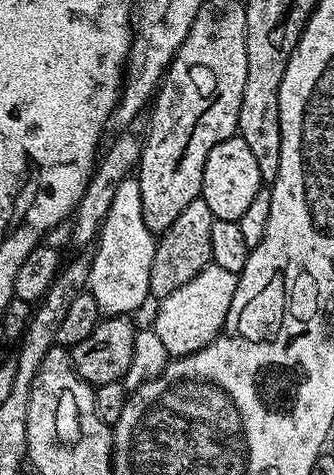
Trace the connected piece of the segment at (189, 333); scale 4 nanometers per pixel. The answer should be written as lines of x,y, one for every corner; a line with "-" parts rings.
215,263
205,265
185,286
177,286
173,294
158,301
153,331
165,345
168,357
188,356
201,350
206,344
212,344
217,334
223,330
223,323
229,314
233,294
237,290
238,275
223,270

